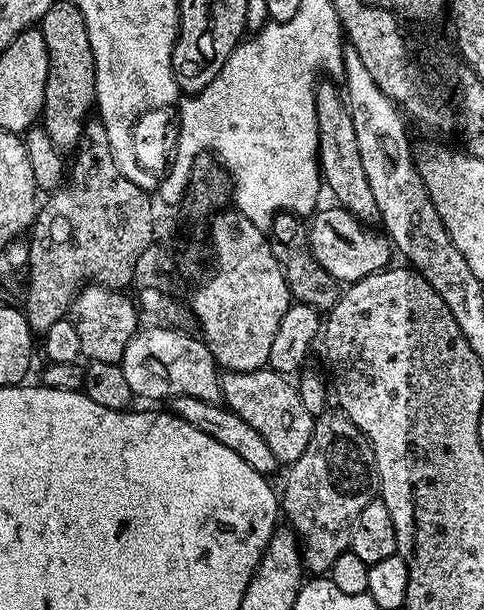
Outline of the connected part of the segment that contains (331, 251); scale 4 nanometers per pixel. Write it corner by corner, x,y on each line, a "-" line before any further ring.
331,205
327,211
321,211
319,210
308,223
310,251
316,261
320,261
320,265
324,265
324,269
328,269
328,273
332,273
332,277
337,279
339,284
355,283
391,266
392,244
385,234
377,230
374,232
373,226
363,223
351,211
337,205

